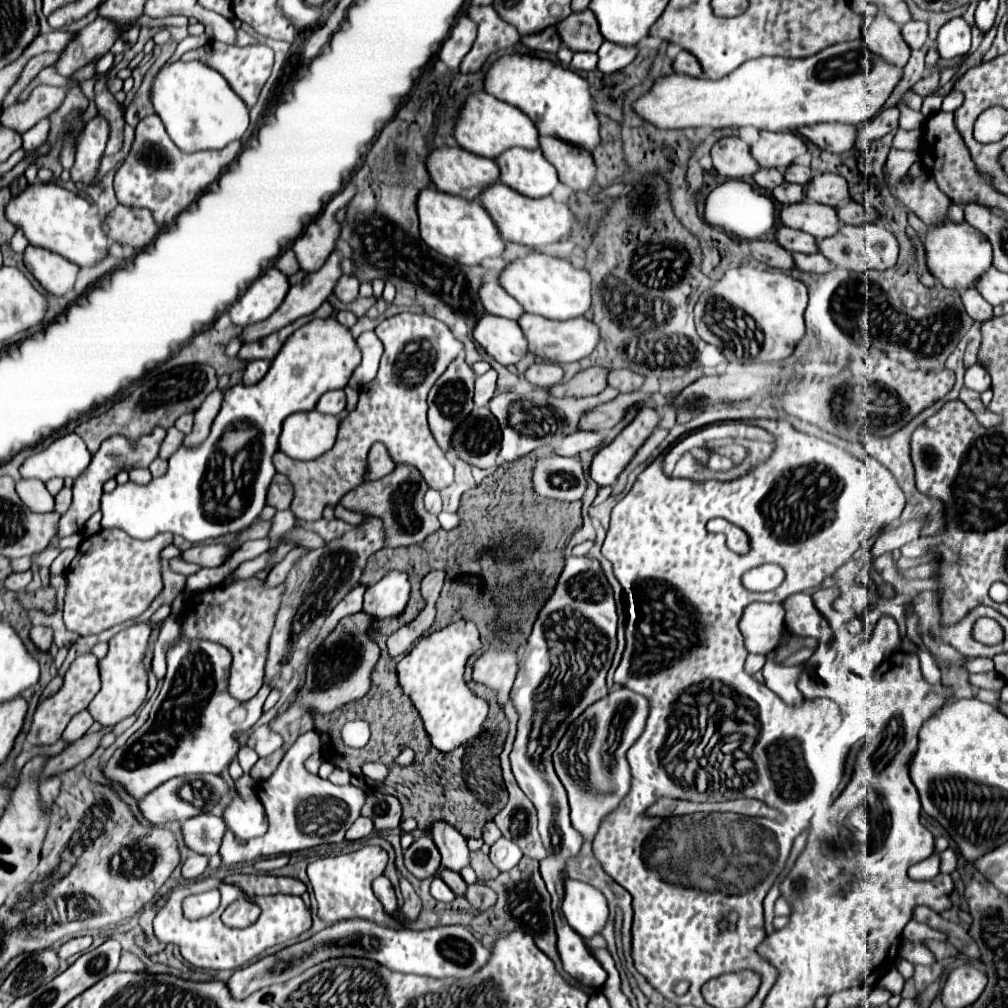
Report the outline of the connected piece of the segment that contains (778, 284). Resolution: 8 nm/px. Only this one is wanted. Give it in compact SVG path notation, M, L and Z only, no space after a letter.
M752 265L728 269L708 293L712 293L712 297L724 297L724 301L740 305L748 317L756 317L756 325L760 325L760 333L764 333L764 345L760 345L756 361L782 361L790 357L804 335L804 309L808 303L806 285L778 269L756 269Z

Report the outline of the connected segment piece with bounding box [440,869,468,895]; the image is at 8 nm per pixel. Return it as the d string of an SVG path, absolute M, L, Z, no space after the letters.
M442 869L442 881L456 893L456 895L466 895L466 883L464 883L464 879L460 877L460 873L452 873L452 871L448 871L448 869Z

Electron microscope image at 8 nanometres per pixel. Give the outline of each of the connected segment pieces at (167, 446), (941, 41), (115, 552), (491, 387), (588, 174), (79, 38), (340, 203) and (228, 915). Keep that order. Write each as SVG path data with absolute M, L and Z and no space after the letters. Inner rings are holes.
M170 427L168 429L168 433L166 433L166 439L164 439L164 443L162 443L162 447L160 447L160 457L164 457L164 459L168 459L180 445L182 445L182 441L184 441L184 433L182 431L178 431L176 427Z
M954 17L938 31L938 51L950 51L952 57L970 51L970 25L962 17Z
M102 529L92 535L92 555L96 557L116 557L116 565L112 571L100 567L96 561L72 559L66 579L66 599L64 599L64 623L70 631L86 637L100 633L118 623L130 621L138 617L150 603L150 595L160 593L160 551L172 543L170 533L160 533L148 541L132 539L118 529ZM84 611L84 617L82 617ZM92 623L92 627L90 627Z
M490 369L482 377L476 379L476 393L474 393L474 405L484 407L494 397L496 391L496 371Z
M540 137L544 157L558 169L558 177L574 193L588 191L596 181L596 163L586 149L564 143L558 137Z
M98 17L94 23L80 29L74 41L70 41L70 45L64 49L64 53L54 65L56 73L62 77L70 77L76 69L88 65L90 61L110 51L118 37L120 31L108 19Z
M349 182L326 206L325 209L306 227L306 231L294 241L292 251L300 263L300 269L314 271L324 265L328 255L334 251L336 239L340 237L340 223L336 221L336 212L344 207L356 187Z
M240 899L240 901L234 901L232 905L226 907L226 911L222 913L222 921L228 927L244 929L244 927L252 925L258 919L258 915L260 915L260 907L258 905L246 901L246 899Z

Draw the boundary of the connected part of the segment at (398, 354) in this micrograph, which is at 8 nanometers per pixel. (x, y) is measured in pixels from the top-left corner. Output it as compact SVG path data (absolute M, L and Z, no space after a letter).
M398 313L388 317L376 327L376 335L384 343L378 375L360 389L356 409L340 421L336 445L314 461L298 461L282 451L274 455L276 471L288 475L294 485L294 501L290 509L302 521L318 521L330 501L340 501L348 491L366 481L366 457L376 441L390 449L396 465L416 465L434 489L444 489L454 479L454 469L448 457L444 457L446 453L430 433L426 419L426 395L436 379L458 357L464 345L444 323L426 313Z

